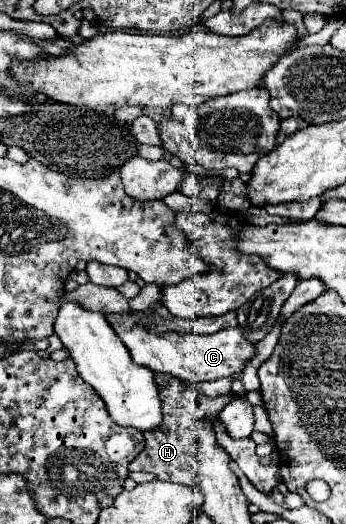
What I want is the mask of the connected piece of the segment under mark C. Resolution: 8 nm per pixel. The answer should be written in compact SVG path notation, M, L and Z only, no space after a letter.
M111 314L107 316L111 328L117 332L117 336L123 340L127 350L131 352L131 358L135 364L147 366L153 372L171 374L175 378L181 378L189 384L199 384L205 380L217 380L217 378L233 378L233 374L239 374L245 364L255 356L255 344L247 342L243 338L243 332L239 326L227 328L209 336L203 334L151 334L141 328L139 322L131 318L131 314Z

